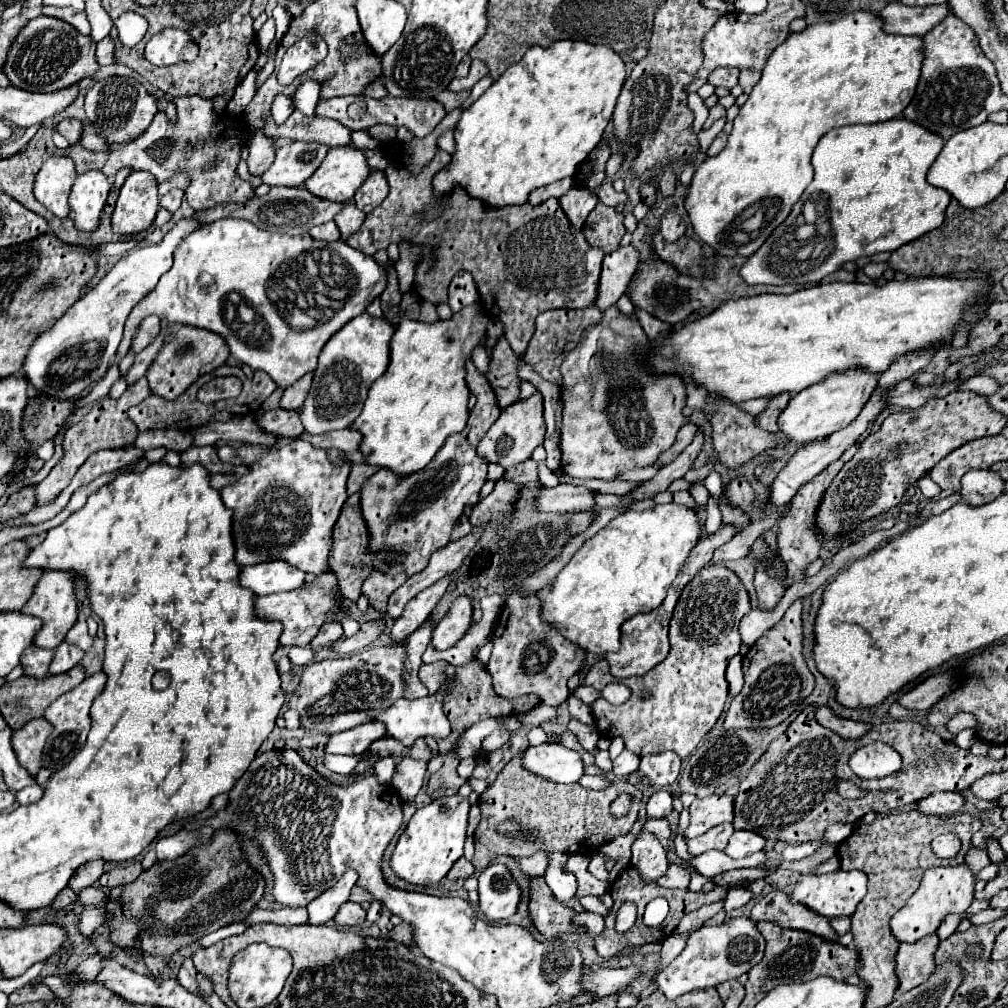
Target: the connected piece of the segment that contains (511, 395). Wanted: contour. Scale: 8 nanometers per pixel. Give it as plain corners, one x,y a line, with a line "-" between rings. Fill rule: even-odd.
501,337
492,349
492,359
490,359
490,369
486,373
486,379
498,399
498,407
504,409
508,407
512,401
516,401
518,393
520,393
520,377
516,373
518,369
518,355
514,353
505,337

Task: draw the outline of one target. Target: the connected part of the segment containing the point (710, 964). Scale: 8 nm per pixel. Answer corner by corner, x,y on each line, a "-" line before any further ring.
734,917
718,927
704,925
690,935
684,951
664,971
658,973
656,977
658,989
668,999
676,999
694,989
716,987
726,979
736,979
742,973
748,973
756,963
760,963
764,955
764,947
766,941
752,919

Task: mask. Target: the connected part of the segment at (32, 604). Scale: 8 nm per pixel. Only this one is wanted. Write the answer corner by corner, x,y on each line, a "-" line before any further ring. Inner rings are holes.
44,571
42,577
38,579
36,587
34,587
30,601
24,605
22,613
42,619
42,629
34,637
34,645
44,647
44,649
58,647
62,643
64,635
68,633
68,629
74,625
74,621
78,617
76,615
76,595
74,595
72,575
66,573
66,571

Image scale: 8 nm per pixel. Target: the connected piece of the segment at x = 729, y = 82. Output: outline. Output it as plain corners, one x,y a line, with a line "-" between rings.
720,67
720,69
714,69
708,77
708,83
712,83
714,87
726,87
726,89
732,89
736,83
738,83
738,69
732,69
732,67

